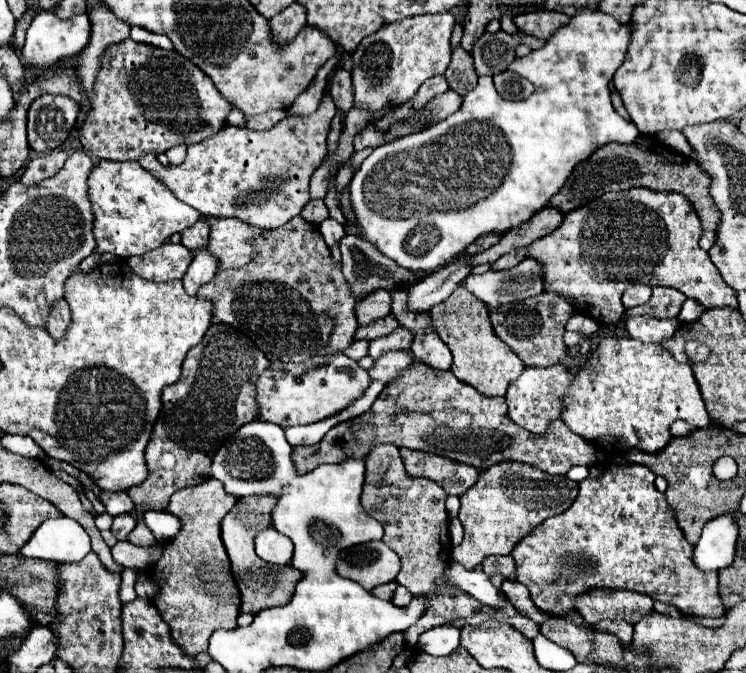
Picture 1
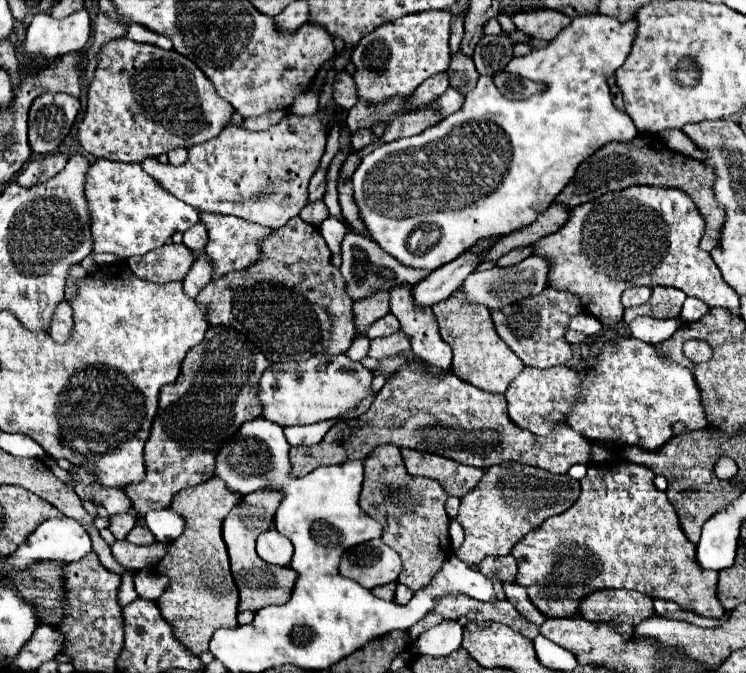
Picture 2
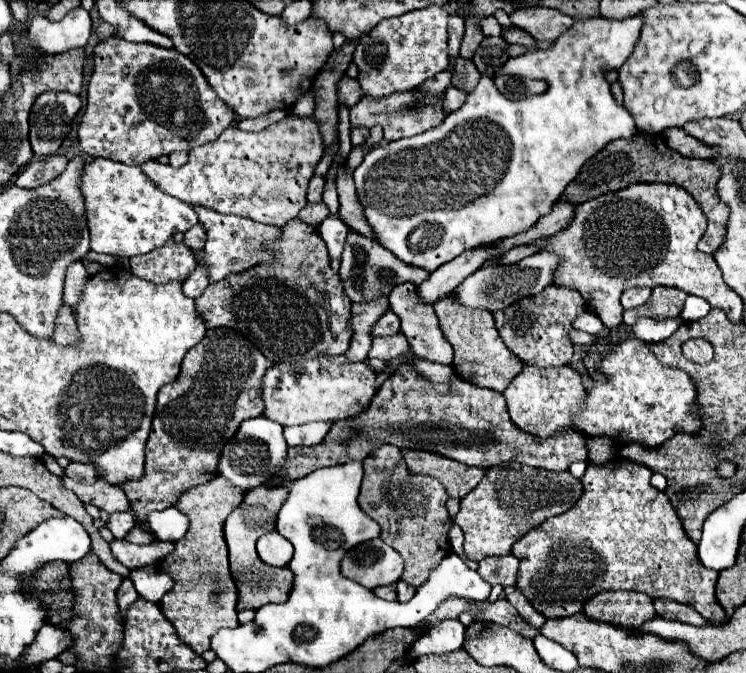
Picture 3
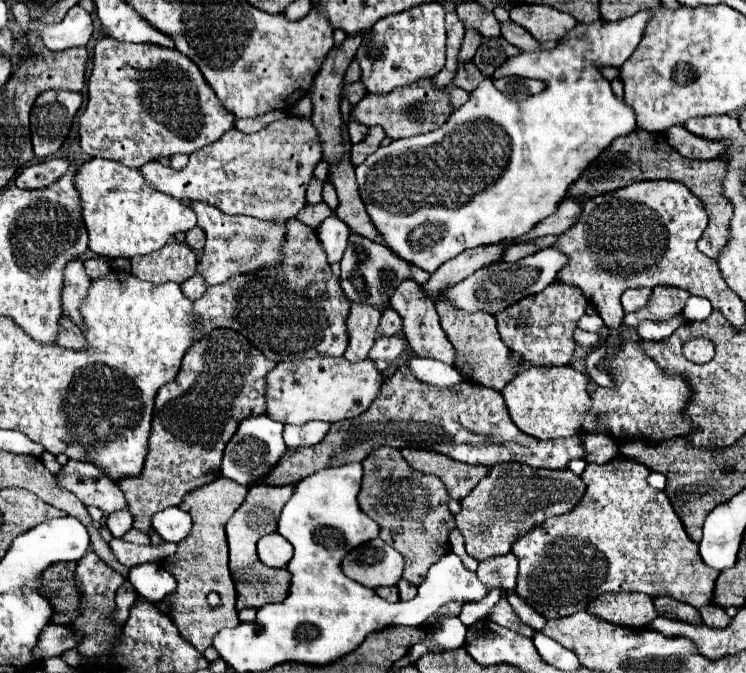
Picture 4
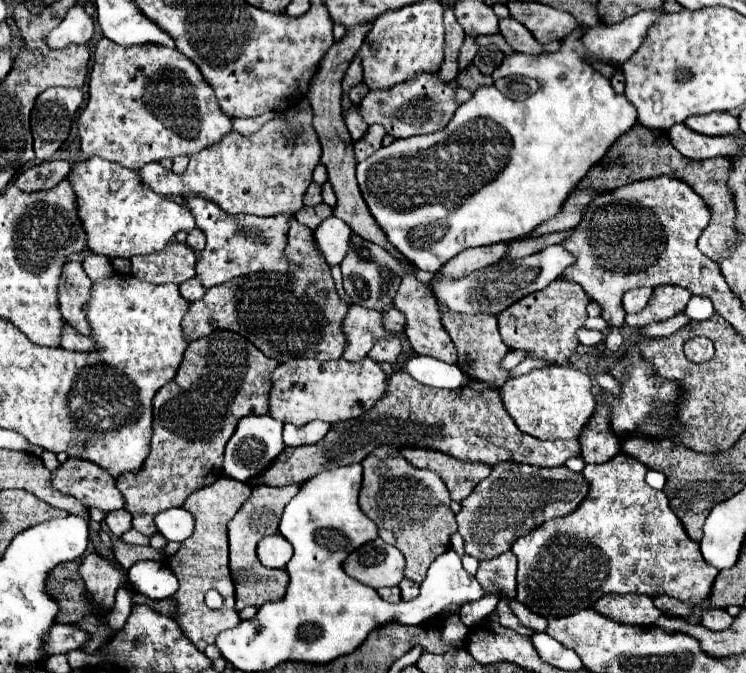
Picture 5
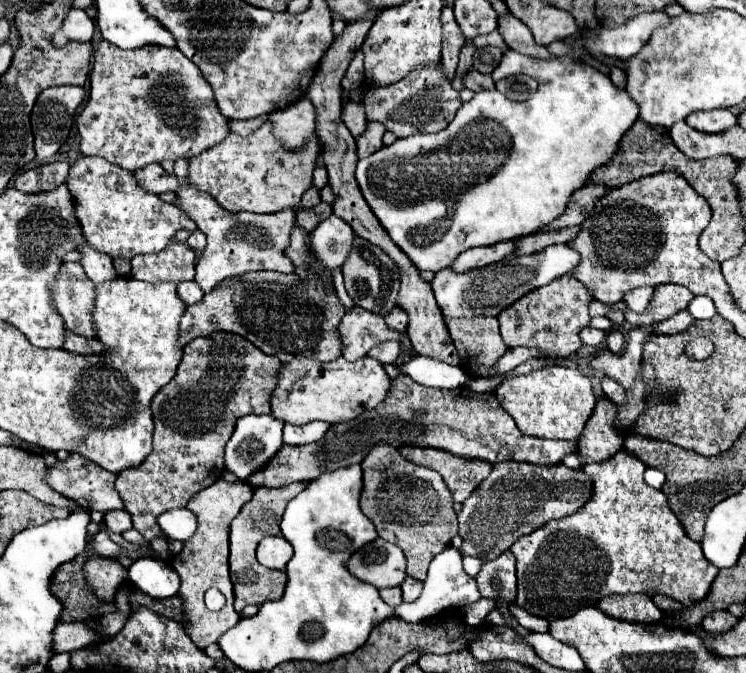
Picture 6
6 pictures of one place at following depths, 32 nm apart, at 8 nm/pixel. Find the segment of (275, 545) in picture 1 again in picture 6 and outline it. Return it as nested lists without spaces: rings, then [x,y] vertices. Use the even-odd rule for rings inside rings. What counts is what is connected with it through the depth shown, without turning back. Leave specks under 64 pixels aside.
[[[270,536],[258,544],[258,562],[266,568],[284,570],[292,558],[292,546],[284,536]]]

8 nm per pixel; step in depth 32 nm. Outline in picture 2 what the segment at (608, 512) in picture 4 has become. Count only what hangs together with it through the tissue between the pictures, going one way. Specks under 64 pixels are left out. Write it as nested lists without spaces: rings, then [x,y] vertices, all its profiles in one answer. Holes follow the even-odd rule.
[[[590,464],[572,508],[544,520],[512,548],[518,560],[516,582],[528,590],[542,614],[572,616],[584,596],[604,588],[626,588],[654,600],[670,600],[706,618],[726,614],[716,596],[718,572],[700,570],[694,558],[696,546],[684,536],[666,494],[652,482],[654,472],[640,464]]]

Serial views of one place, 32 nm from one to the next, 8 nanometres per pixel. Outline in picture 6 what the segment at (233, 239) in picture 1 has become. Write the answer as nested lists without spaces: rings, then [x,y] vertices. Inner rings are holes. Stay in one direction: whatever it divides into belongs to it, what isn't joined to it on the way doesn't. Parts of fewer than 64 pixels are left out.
[[[184,186],[178,194],[176,204],[180,204],[186,212],[190,212],[192,220],[196,220],[196,226],[206,234],[206,248],[200,254],[200,260],[196,264],[196,282],[204,292],[210,292],[214,286],[218,286],[222,280],[240,276],[246,272],[256,270],[276,270],[276,272],[292,272],[292,262],[284,254],[288,242],[290,242],[290,230],[294,224],[294,212],[278,212],[268,216],[258,216],[250,212],[238,212],[230,214],[224,208],[220,208],[208,194],[202,194],[190,186]]]

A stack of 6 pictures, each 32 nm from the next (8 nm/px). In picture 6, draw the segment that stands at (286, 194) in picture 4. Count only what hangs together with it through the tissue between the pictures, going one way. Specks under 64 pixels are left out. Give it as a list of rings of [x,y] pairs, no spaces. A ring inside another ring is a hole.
[[[266,122],[252,136],[238,136],[230,132],[220,144],[190,158],[190,184],[210,194],[228,212],[256,212],[274,214],[288,208],[300,208],[302,194],[312,186],[312,172],[318,164],[320,144],[316,136],[306,142],[306,148],[288,152],[272,134],[274,124]],[[148,164],[146,168],[140,168],[134,172],[138,184],[154,194],[164,192],[178,192],[180,182],[174,174],[168,174],[160,164]]]

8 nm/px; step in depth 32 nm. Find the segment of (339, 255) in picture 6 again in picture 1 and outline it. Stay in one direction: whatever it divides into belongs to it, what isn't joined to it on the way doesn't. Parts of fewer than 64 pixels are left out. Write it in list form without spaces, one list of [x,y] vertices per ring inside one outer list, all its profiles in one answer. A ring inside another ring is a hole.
[[[326,218],[326,220],[318,226],[318,230],[320,230],[320,234],[324,236],[324,240],[326,240],[326,244],[328,244],[328,246],[338,244],[338,242],[340,242],[340,238],[346,234],[344,226],[340,226],[334,218]]]

